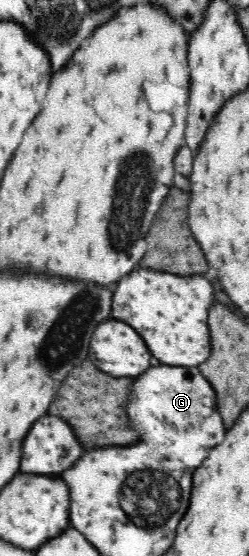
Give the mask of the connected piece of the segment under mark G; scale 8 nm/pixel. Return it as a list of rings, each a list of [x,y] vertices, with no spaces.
[[[151,366],[135,380],[127,404],[127,414],[145,442],[155,446],[163,456],[185,462],[185,466],[189,468],[199,468],[209,450],[221,444],[221,440],[225,438],[225,428],[221,416],[217,414],[217,396],[205,376],[201,376],[199,368]]]

